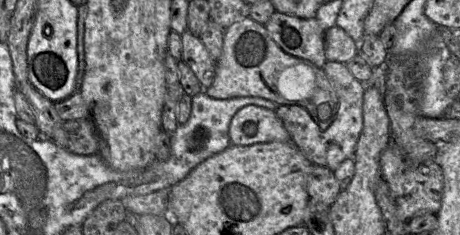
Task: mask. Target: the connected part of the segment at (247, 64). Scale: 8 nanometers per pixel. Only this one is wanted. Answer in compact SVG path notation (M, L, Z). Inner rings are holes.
M251 17L235 22L225 31L215 79L203 91L215 99L261 97L278 105L299 105L308 111L321 130L331 125L339 107L334 87L323 68L284 52L265 26Z

